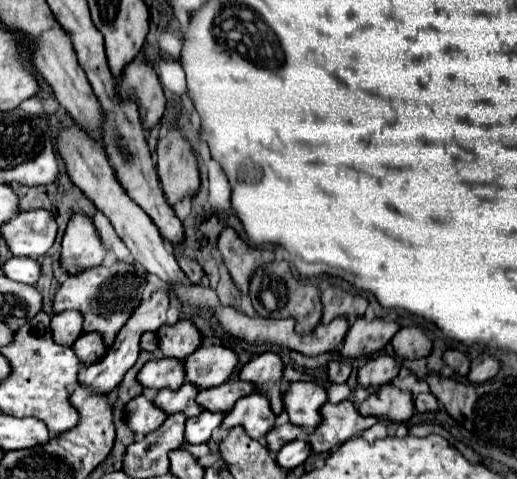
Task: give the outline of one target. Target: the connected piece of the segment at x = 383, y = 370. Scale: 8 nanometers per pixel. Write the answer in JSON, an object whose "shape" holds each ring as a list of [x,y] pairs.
{"shape":[[[388,354],[372,356],[360,370],[358,370],[358,382],[362,386],[382,386],[396,378],[400,366],[398,362]]]}

